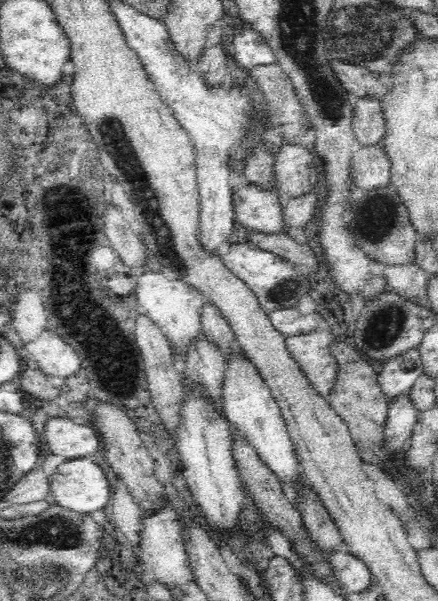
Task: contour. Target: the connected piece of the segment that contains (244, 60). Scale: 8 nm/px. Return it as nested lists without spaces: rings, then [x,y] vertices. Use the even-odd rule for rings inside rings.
[[[253,27],[244,28],[240,34],[235,34],[232,44],[232,56],[238,67],[249,70],[277,62],[275,51],[267,43],[267,37]]]

